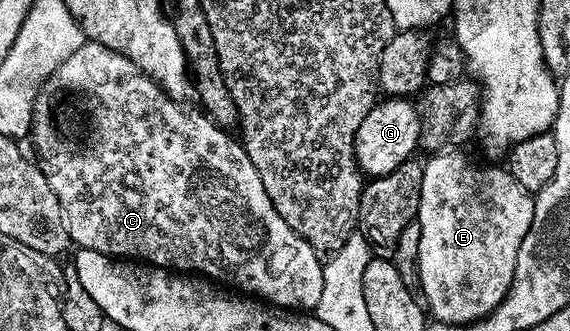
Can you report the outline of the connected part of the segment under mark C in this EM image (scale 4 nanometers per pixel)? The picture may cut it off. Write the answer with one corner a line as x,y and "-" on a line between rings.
87,40
85,45
74,51
68,59
57,67
42,83
33,105
30,142
36,148
35,160
40,166
42,175
46,175
46,183
50,183
50,191
58,195
58,203
64,212
64,222
68,232
68,240
73,246
105,253
107,257
117,259
135,259
140,263
158,265
169,271
183,271
189,275
199,275
216,283
223,283
244,295
255,295
267,304
289,311
312,311
322,296
324,266
321,258
278,215
274,203
270,203
270,195
266,195
266,187
262,187
262,179
256,174
256,168
243,144
228,141
229,135
223,128
213,124
207,116
195,117
184,110
185,106
161,89
158,82
150,79
133,61
122,54
99,45
96,41

